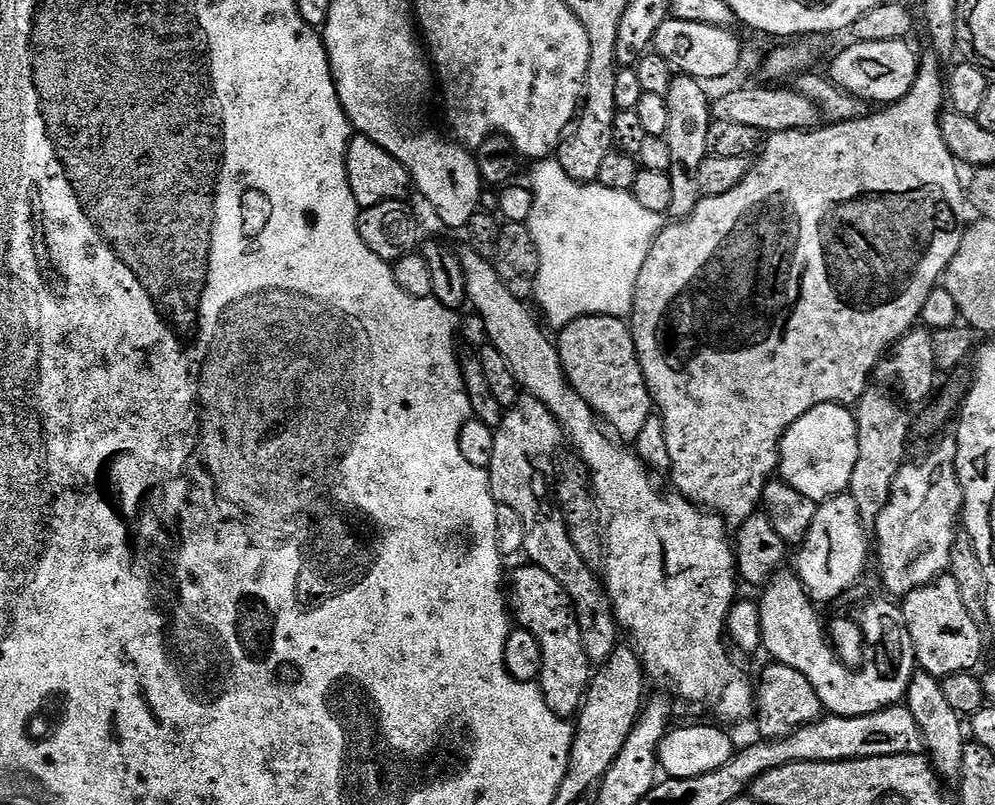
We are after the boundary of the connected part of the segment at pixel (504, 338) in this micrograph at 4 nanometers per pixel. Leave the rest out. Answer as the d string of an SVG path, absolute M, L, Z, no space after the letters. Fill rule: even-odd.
M471 250L461 251L459 258L466 274L468 304L484 323L487 343L493 344L498 354L506 358L521 389L527 395L541 400L552 411L554 418L564 429L567 443L576 447L575 455L588 467L594 499L599 511L608 515L608 524L606 520L602 532L606 549L602 561L602 583L612 603L617 625L623 631L625 628L632 639L629 640L631 647L635 648L636 656L644 667L645 677L649 681L669 684L682 699L689 700L692 704L705 704L712 708L714 715L721 716L724 720L744 720L747 716L749 719L754 712L754 684L753 681L736 676L736 664L728 653L729 645L726 643L726 621L732 605L738 599L738 573L734 540L723 516L692 504L675 490L663 492L652 481L653 473L640 461L635 451L613 439L602 427L591 406L572 389L564 376L557 345L548 341L549 333L539 319L536 321L532 317L531 310L527 308L529 305L514 298L514 294L506 290L506 282L502 282L502 278L496 273L495 263L489 257L480 256Z

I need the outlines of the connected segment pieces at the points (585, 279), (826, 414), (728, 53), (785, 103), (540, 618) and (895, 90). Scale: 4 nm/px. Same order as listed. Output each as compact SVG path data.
M549 158L546 160L538 160L531 165L531 168L532 181L530 181L530 187L532 189L532 209L530 210L530 218L528 219L527 225L530 234L534 238L534 246L538 246L538 254L540 255L534 300L540 303L540 308L544 311L545 317L543 316L543 319L546 321L546 324L546 319L548 319L549 325L547 324L547 327L549 329L553 328L552 330L559 330L583 316L631 317L638 274L642 274L642 262L646 262L646 254L650 254L650 246L654 246L658 234L666 226L665 214L654 214L654 210L644 209L640 203L638 203L638 198L634 198L631 192L610 190L606 186L602 186L599 182L579 184L577 180L570 178L570 174L566 174L566 170L562 170L559 159Z
M823 404L802 414L786 430L780 443L778 476L806 498L819 502L848 492L854 462L858 462L858 430L853 409L843 404Z
M670 18L658 26L652 48L659 56L666 58L666 62L670 62L677 73L709 82L730 75L740 64L740 40L732 34L726 28L702 26L702 22L682 22Z
M768 86L772 88L732 88L729 92L724 92L720 97L711 101L712 118L718 122L731 122L731 124L741 126L754 126L761 134L771 134L774 132L806 132L814 128L821 127L822 113L816 107L816 103L810 98L806 98L800 92L790 86Z
M525 563L525 568L511 569L510 572L510 612L519 627L530 630L542 646L542 670L539 685L544 694L546 706L554 714L572 718L584 705L584 693L592 680L594 665L582 650L582 630L576 625L576 611L566 590L558 578L550 578L546 570L535 564Z
M907 39L894 42L852 42L832 60L830 79L844 92L872 106L897 104L914 86L918 55Z

